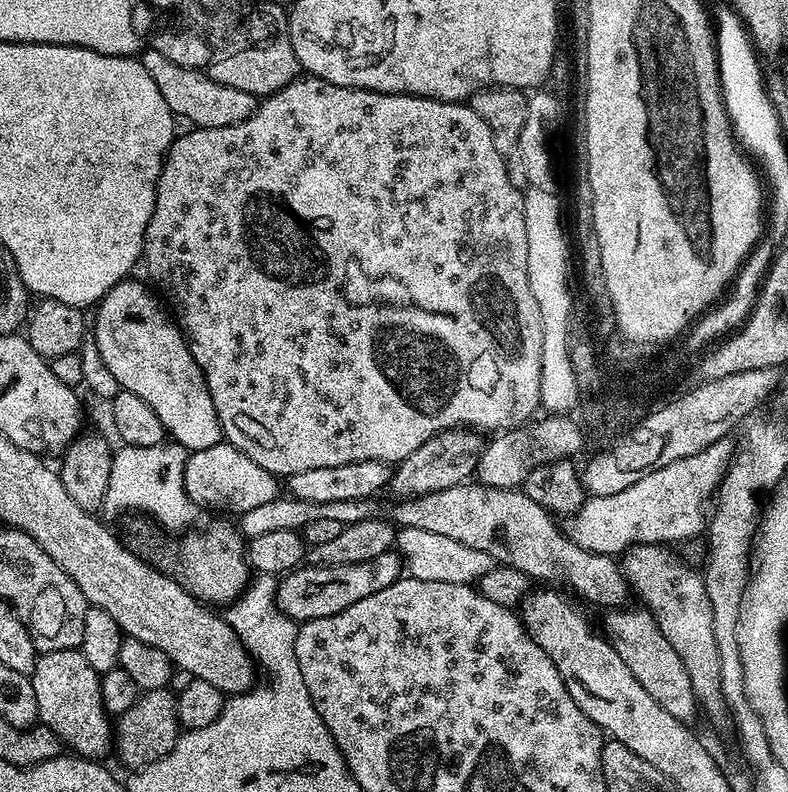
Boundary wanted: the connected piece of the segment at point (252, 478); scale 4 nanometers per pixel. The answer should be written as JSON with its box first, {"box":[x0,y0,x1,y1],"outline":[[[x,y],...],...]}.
{"box":[184,442,282,514],"outline":[[[227,442],[191,453],[184,467],[184,485],[188,497],[201,509],[225,508],[233,514],[254,510],[254,506],[262,506],[282,492],[281,481],[275,474],[270,470],[262,470],[254,458],[246,458],[242,450]]]}

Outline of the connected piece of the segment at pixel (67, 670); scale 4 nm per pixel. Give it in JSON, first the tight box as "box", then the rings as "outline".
{"box":[31,649,114,758],"outline":[[[77,649],[58,650],[37,655],[36,665],[31,674],[34,686],[34,698],[38,698],[39,723],[53,732],[60,739],[61,745],[68,744],[73,753],[85,758],[104,758],[114,748],[114,724],[108,711],[102,706],[102,690],[100,689],[101,673],[95,672],[88,665],[86,658]]]}

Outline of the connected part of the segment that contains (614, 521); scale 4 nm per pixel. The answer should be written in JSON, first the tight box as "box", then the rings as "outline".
{"box":[566,439,734,557],"outline":[[[720,439],[706,446],[700,453],[677,459],[668,466],[645,471],[638,478],[638,482],[634,482],[618,494],[609,497],[588,496],[581,508],[567,521],[569,524],[568,528],[566,524],[566,535],[582,550],[611,557],[627,552],[635,544],[676,546],[679,540],[688,540],[699,532],[701,535],[705,531],[706,517],[709,515],[717,488],[734,457],[734,448],[732,450],[728,443],[727,439]]]}

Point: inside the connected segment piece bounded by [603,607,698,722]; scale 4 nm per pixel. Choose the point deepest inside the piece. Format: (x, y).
(633, 634)

